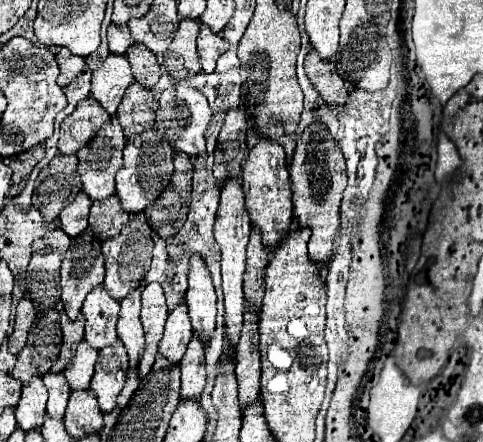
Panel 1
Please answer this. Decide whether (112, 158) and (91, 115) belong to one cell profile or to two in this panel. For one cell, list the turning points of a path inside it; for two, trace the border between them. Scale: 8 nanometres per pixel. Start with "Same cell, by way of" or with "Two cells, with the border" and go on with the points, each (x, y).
Two cells, with the border (77, 154), (80, 148), (83, 148), (94, 138), (100, 126), (104, 122), (111, 120), (111, 117)

